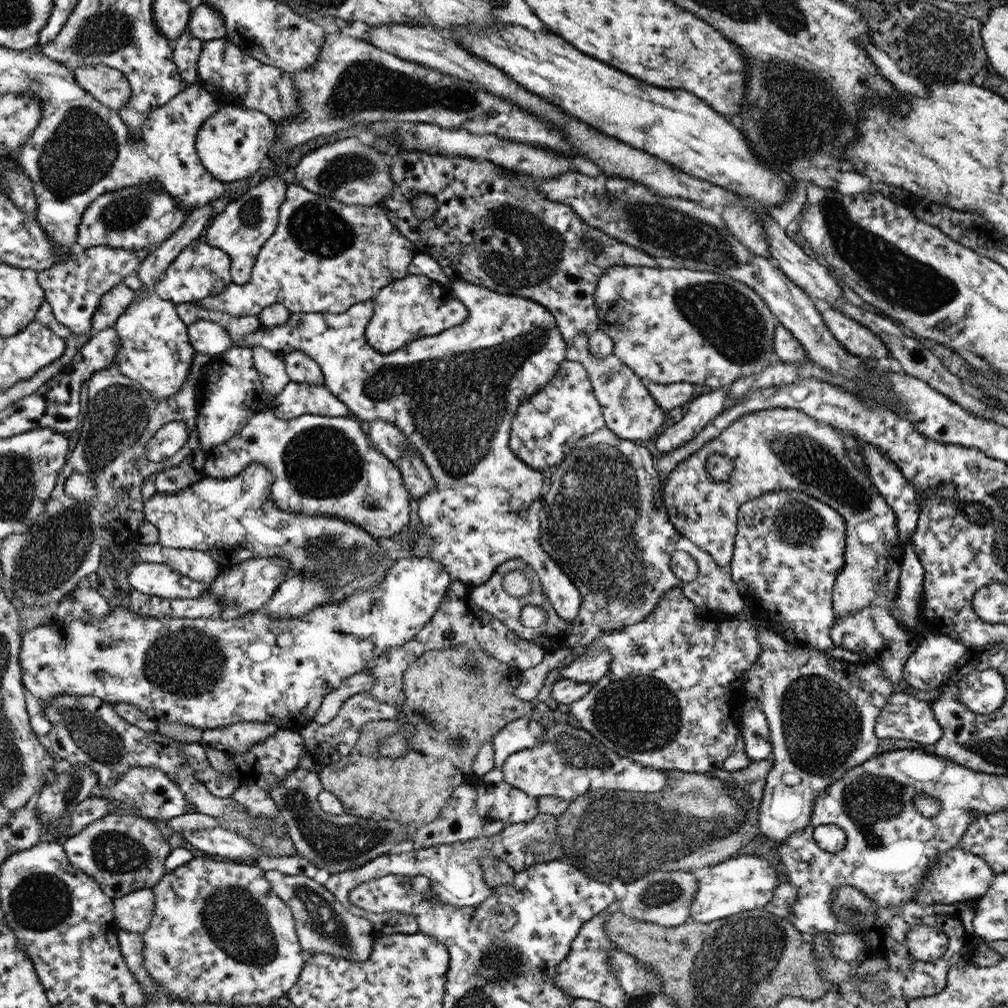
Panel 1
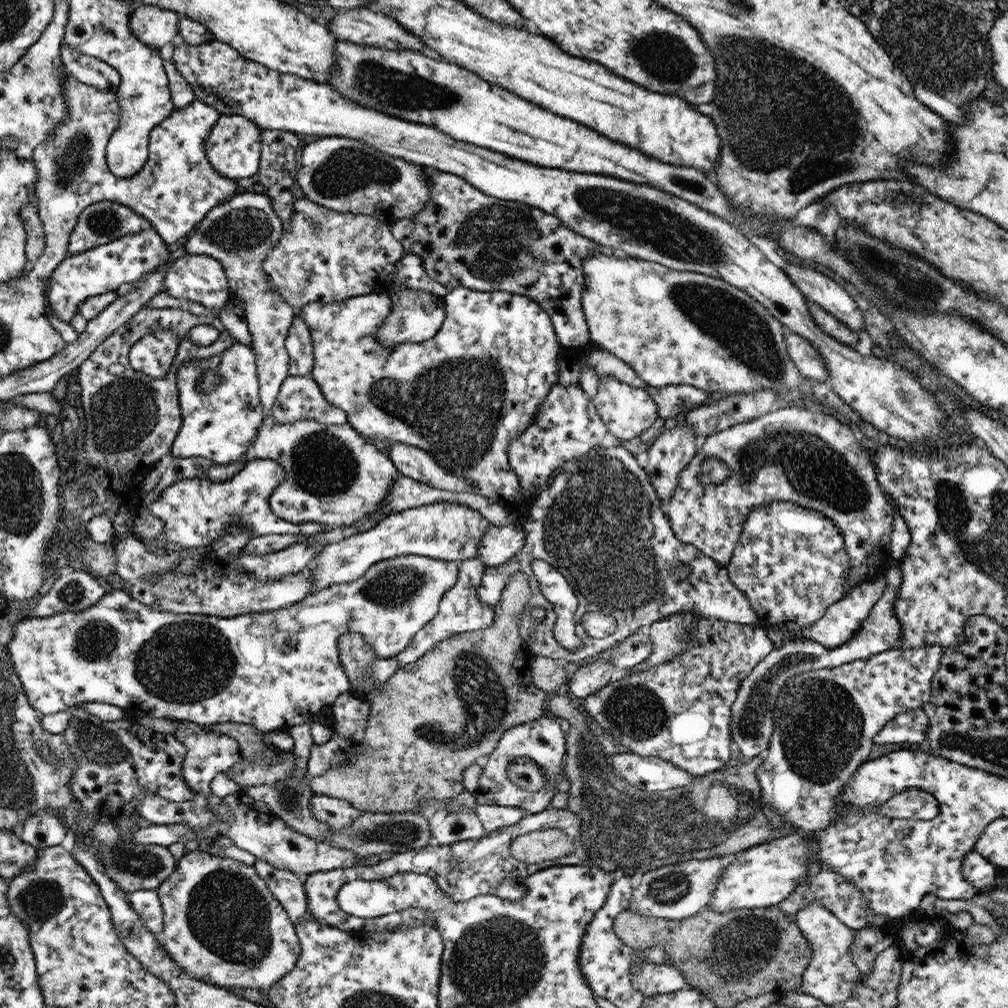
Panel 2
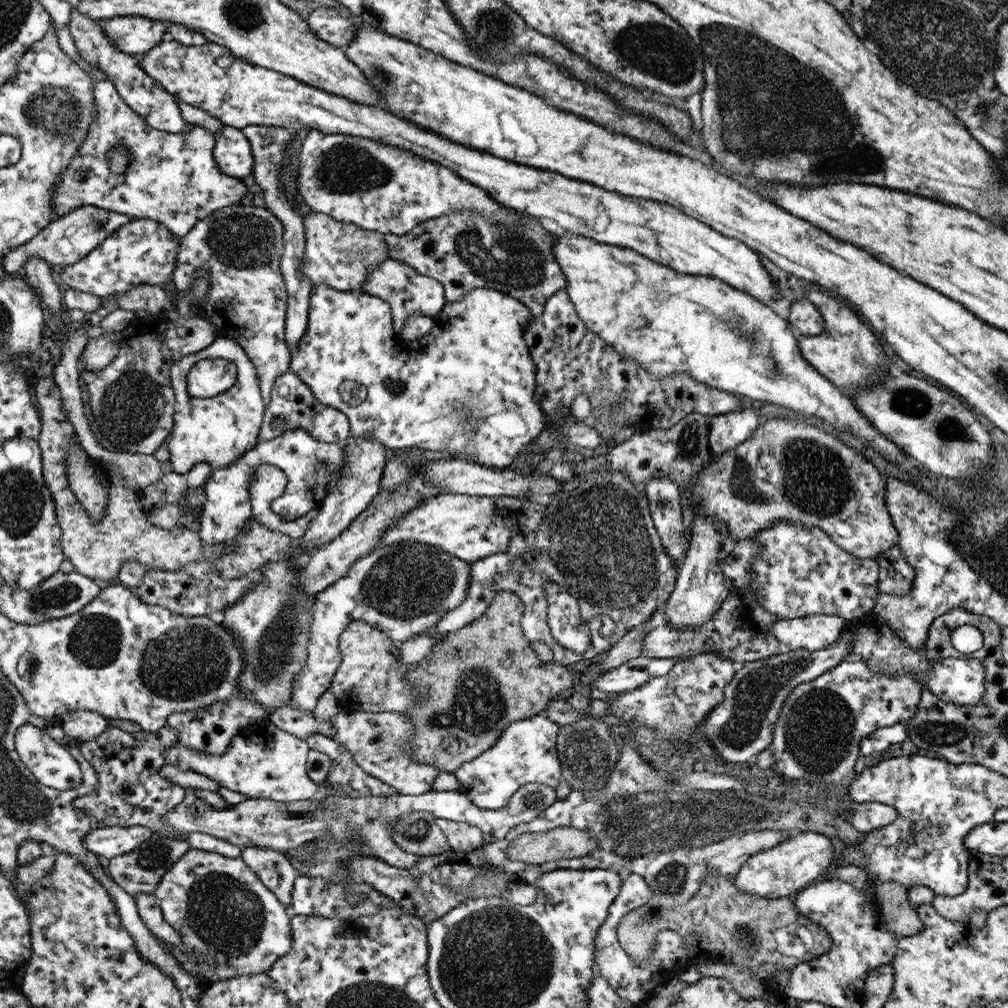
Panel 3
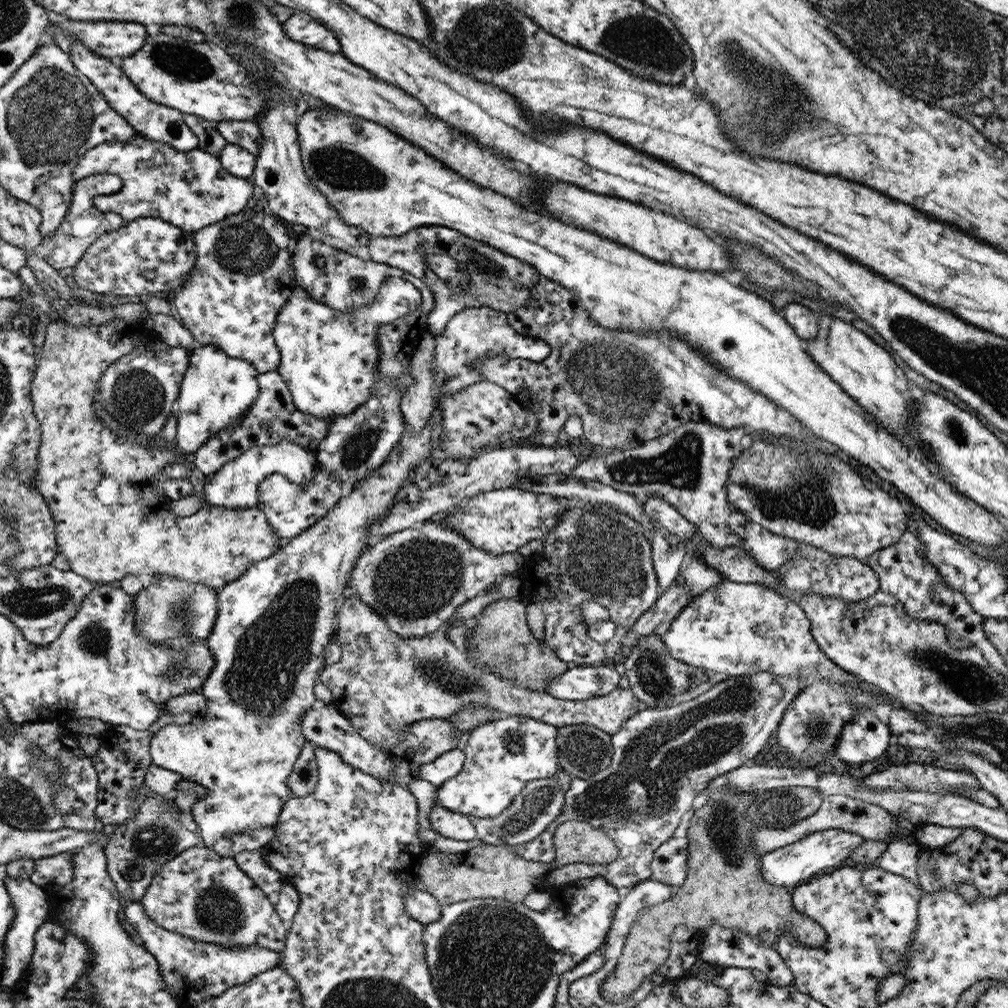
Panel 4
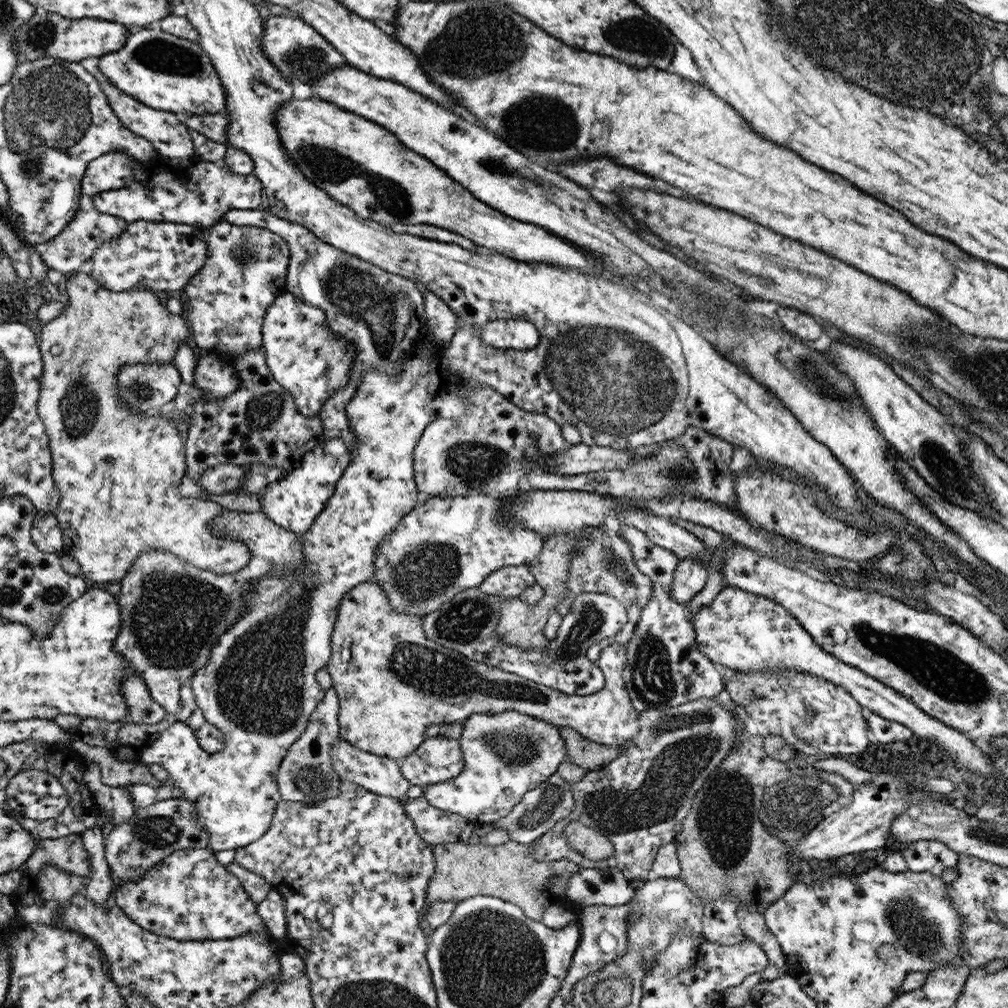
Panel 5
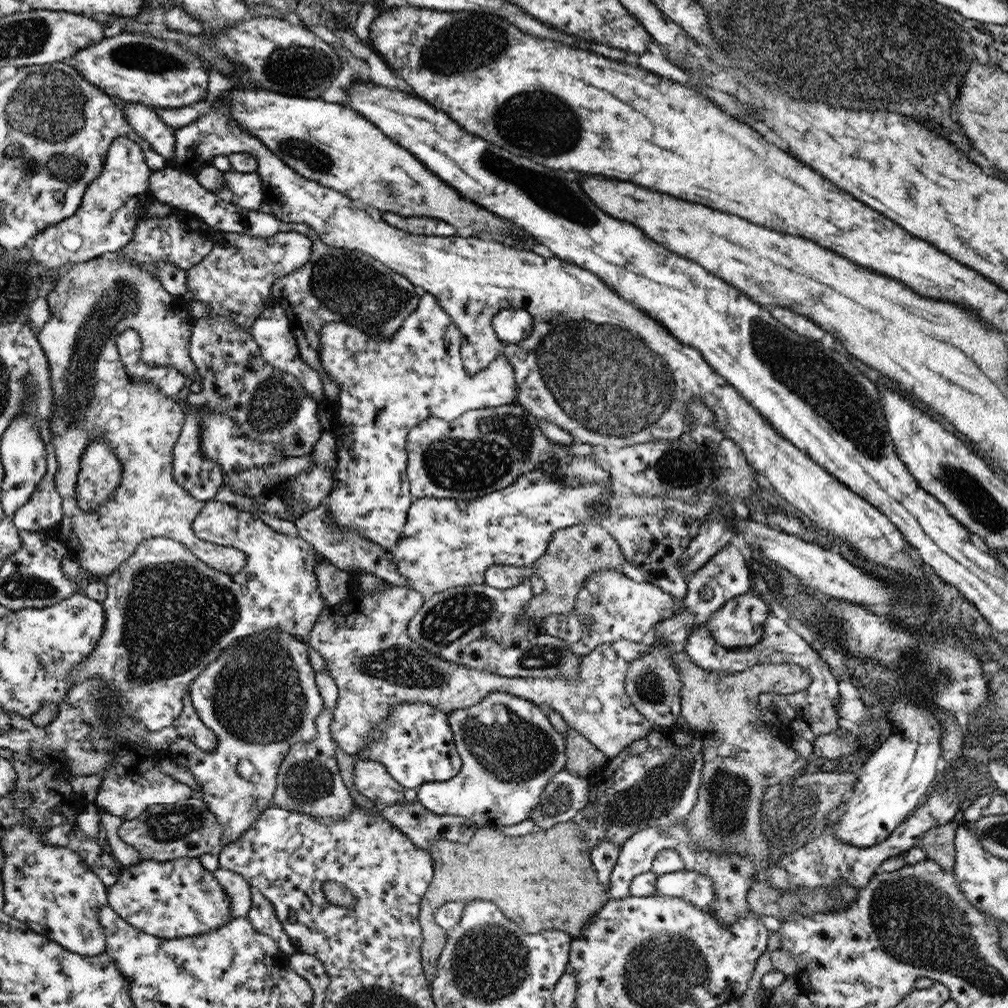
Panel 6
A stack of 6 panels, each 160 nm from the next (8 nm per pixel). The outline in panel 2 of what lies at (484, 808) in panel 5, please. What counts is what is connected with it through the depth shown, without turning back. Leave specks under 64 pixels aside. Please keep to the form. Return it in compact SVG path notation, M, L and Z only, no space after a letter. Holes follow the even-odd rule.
M546 714L532 721L513 725L499 738L491 754L481 760L481 770L478 774L477 788L473 790L474 801L478 805L510 806L525 809L526 814L535 814L545 809L554 795L554 782L562 772L562 761L565 754L563 732L554 717ZM518 756L526 756L538 764L546 783L540 791L529 792L516 787L509 779L506 771L508 762Z

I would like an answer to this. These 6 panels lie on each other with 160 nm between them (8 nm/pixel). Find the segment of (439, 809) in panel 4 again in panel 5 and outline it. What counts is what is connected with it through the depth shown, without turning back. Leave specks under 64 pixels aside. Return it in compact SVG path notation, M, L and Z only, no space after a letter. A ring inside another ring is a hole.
M423 796L405 799L402 807L404 813L412 820L415 832L419 835L419 838L430 846L455 841L465 843L471 837L471 832L474 829L473 822L467 817L433 808Z

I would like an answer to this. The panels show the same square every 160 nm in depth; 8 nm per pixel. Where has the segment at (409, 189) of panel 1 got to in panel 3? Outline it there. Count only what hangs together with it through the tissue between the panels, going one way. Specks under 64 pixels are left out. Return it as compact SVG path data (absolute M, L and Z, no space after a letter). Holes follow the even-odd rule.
M458 210L420 222L401 236L384 234L382 239L386 244L389 259L406 264L409 268L413 268L415 273L434 278L443 287L446 302L455 302L473 289L486 288L518 300L530 314L539 316L545 300L556 290L564 290L565 277L552 253L554 234L543 229L535 217L520 212L516 215L518 224L506 228L504 224L492 224L486 218L474 214L472 210L464 210L464 212Z

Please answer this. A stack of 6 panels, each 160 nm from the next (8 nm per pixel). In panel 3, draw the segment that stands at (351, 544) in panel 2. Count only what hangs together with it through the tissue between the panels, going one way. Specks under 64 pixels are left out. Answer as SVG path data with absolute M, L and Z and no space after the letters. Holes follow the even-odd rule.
M440 494L432 497L429 501L414 506L410 512L403 514L403 517L393 527L389 527L381 535L380 542L372 550L393 543L415 541L437 547L442 553L471 563L491 554L507 552L509 541L517 534L525 537L525 535L533 533L541 525L541 517L543 517L545 507L545 505L533 504L533 502L509 496L483 497L467 496L467 494Z

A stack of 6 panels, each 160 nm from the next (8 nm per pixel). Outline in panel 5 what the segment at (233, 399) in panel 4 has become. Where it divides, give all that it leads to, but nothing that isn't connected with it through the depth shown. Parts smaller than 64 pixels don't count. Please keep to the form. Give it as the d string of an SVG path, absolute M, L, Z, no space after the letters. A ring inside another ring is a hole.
M206 352L197 359L195 366L193 386L203 391L199 399L216 402L236 391L239 379L234 368L223 358Z

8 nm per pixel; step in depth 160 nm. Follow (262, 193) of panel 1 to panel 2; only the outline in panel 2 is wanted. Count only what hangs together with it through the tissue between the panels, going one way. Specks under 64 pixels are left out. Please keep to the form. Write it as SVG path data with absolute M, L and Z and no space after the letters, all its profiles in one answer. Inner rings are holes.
M241 190L229 202L214 206L175 248L176 253L204 254L217 259L225 270L228 292L236 294L244 304L250 346L256 355L256 374L259 376L260 406L268 412L284 378L289 375L289 354L284 338L292 328L293 315L298 311L281 300L281 295L268 289L268 277L261 272L262 262L283 233L283 223L272 209L267 194Z

